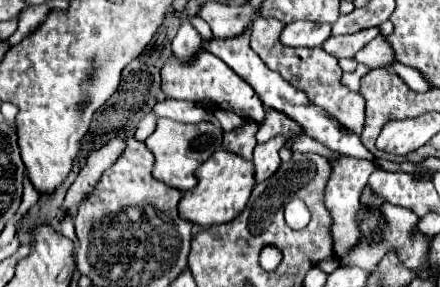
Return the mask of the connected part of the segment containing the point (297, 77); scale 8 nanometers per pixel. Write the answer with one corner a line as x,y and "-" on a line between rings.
257,18
253,22
253,36
251,36
251,48
261,56
261,60
275,72
279,72
291,86
299,88
307,94
309,100
315,105
323,108
326,112
329,112
337,121
350,132
360,135
364,128
365,123
365,100
358,93
358,96
352,96
349,89
341,85
341,68
337,64
337,58
327,54
323,48
289,48
289,46
283,46
279,42
279,34
281,34
281,28
285,24
281,24
279,20
273,20
273,18

